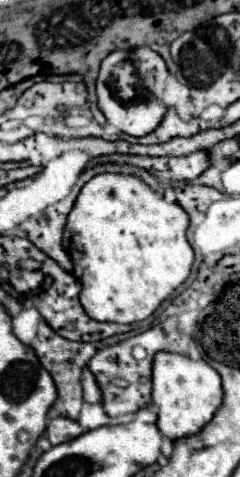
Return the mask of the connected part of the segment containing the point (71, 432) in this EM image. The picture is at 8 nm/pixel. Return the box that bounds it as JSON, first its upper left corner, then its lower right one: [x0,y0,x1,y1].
[47,417,85,445]

